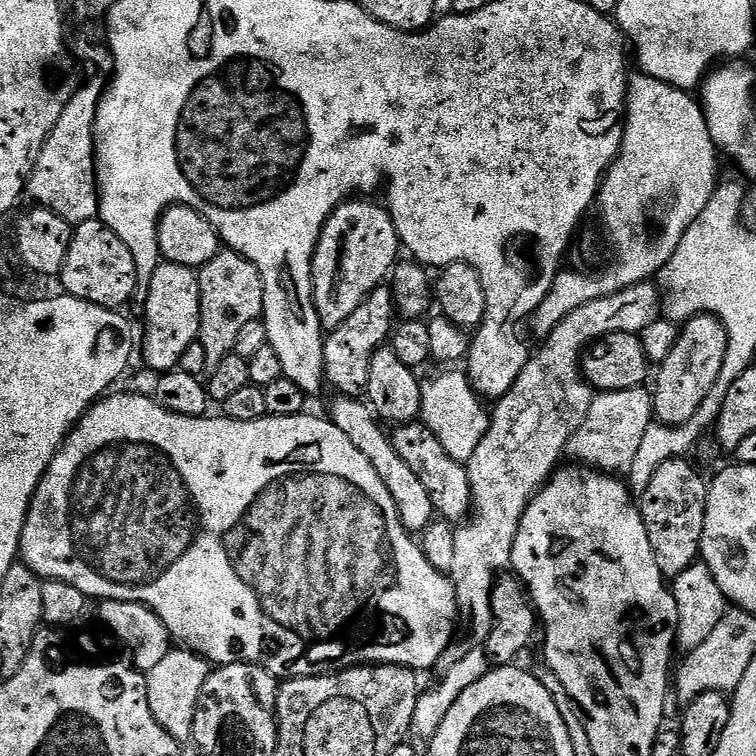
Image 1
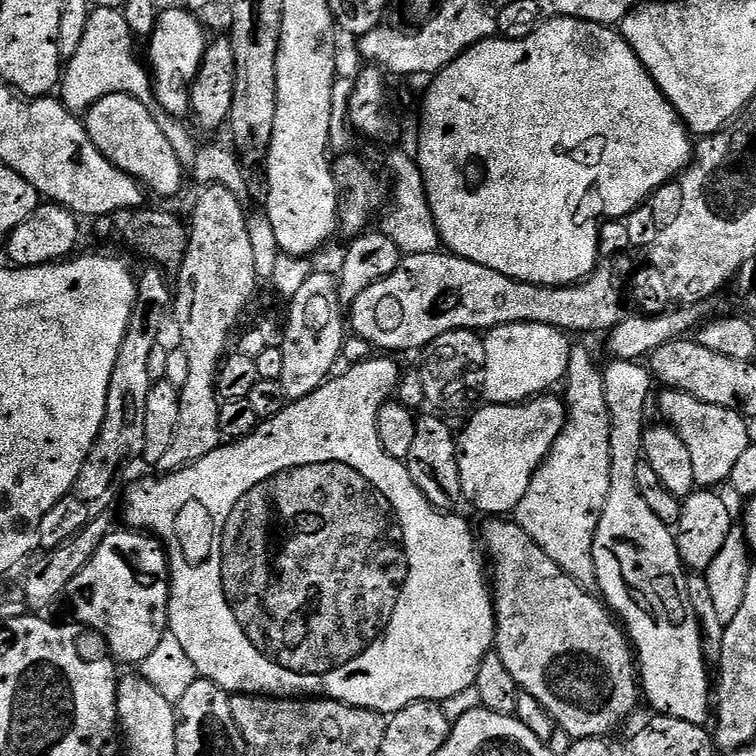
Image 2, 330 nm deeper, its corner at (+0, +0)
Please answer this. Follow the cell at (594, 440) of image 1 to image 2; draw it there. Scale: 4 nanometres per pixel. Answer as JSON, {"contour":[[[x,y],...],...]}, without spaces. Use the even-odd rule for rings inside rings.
{"contour":[[[572,348],[567,384],[568,389],[562,392],[566,405],[564,428],[518,502],[514,519],[570,578],[592,590],[596,588],[592,557],[594,534],[610,494],[610,414],[601,365],[596,365],[595,358],[586,349]]]}

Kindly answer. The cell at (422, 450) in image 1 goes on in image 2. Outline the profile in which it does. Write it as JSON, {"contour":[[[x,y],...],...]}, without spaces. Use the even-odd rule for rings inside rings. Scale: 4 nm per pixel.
{"contour":[[[488,518],[484,521],[486,522],[484,524],[484,536],[482,532],[482,544],[483,547],[484,544],[488,547],[489,557],[487,556],[487,559],[490,564],[490,559],[492,559],[493,564],[493,568],[492,564],[490,568],[490,591],[496,610],[494,651],[501,656],[504,666],[509,670],[519,690],[526,694],[532,694],[541,703],[541,706],[549,712],[555,727],[565,731],[573,741],[610,737],[609,735],[615,728],[620,728],[627,722],[628,715],[636,708],[636,696],[638,700],[638,665],[634,659],[634,649],[625,629],[614,619],[613,613],[606,607],[603,599],[597,598],[583,584],[579,584],[574,578],[570,578],[570,574],[566,574],[566,570],[562,570],[562,566],[558,566],[558,562],[554,562],[554,558],[550,558],[550,554],[546,554],[546,550],[542,550],[542,546],[536,544],[534,538],[530,538],[530,534],[526,534],[526,530],[522,530],[522,526],[516,524],[515,519]]]}

